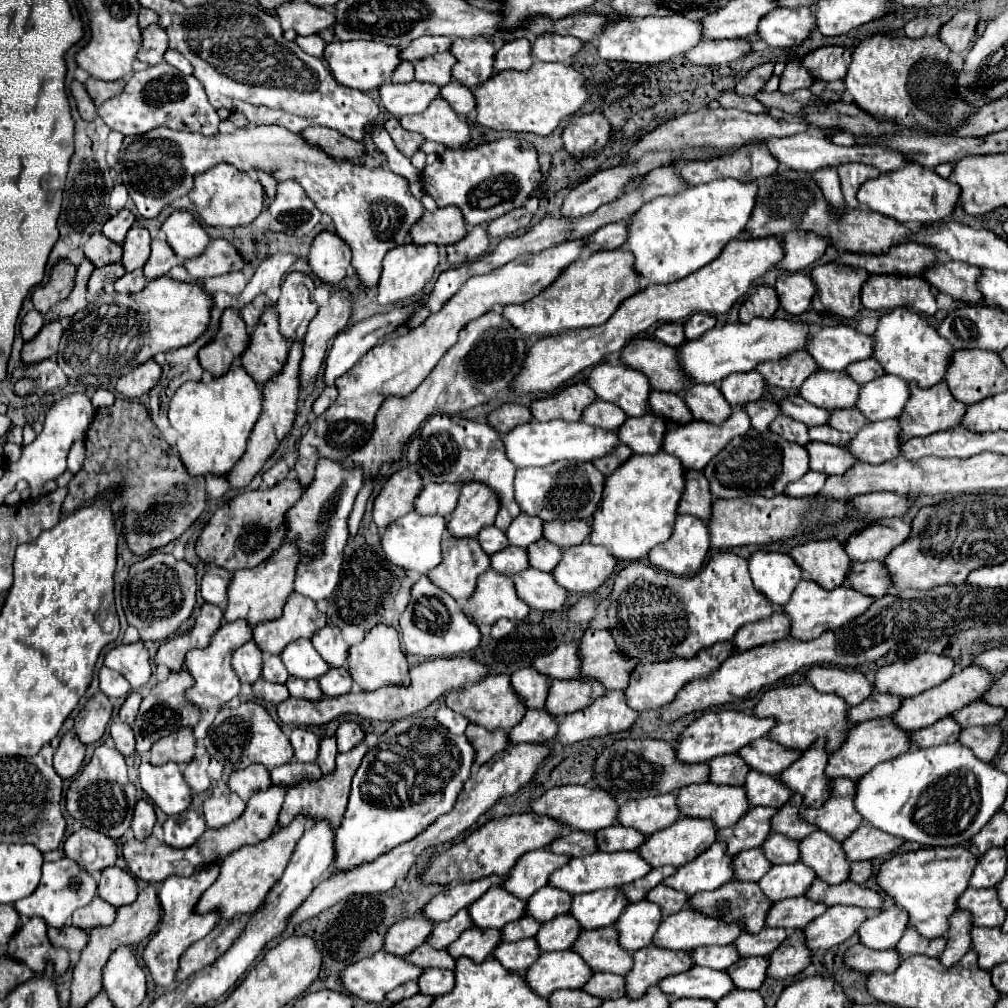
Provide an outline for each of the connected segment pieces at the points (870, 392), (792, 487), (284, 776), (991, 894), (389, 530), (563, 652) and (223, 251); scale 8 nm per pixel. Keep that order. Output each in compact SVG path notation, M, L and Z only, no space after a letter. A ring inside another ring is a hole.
M882 375L860 387L858 411L870 421L894 419L902 413L910 391L908 383L896 375Z
M808 471L808 473L806 473L806 475L802 475L798 481L792 481L790 485L786 485L784 495L798 497L798 499L804 499L804 497L814 497L814 495L822 489L824 481L826 481L826 475L824 475L824 473Z
M290 761L286 765L280 765L278 769L272 769L270 777L272 777L274 785L284 783L284 785L290 787L290 785L300 783L302 779L320 779L322 771L320 771L318 763L314 763L314 765L302 765L298 761Z
M966 889L958 897L958 909L968 911L974 927L1000 927L1006 909L1000 907L994 889Z
M408 513L404 517L400 517L400 521L394 521L386 527L386 531L380 537L380 547L384 557L398 567L404 569L414 569L418 573L426 573L432 567L436 567L442 561L440 555L440 541L446 533L446 519L444 517L424 517L418 513Z
M560 643L552 653L538 657L532 663L540 673L556 679L576 679L582 669L582 659L578 657L578 643Z
M216 239L210 243L210 247L206 249L204 255L184 261L184 267L192 275L192 279L200 281L206 277L240 271L244 267L244 261L242 261L240 251L232 243L228 243L224 239Z

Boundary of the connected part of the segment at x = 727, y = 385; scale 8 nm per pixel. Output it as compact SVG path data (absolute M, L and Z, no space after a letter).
M756 371L736 373L734 377L726 377L726 381L720 383L720 391L730 405L746 405L760 399L764 391L764 377Z

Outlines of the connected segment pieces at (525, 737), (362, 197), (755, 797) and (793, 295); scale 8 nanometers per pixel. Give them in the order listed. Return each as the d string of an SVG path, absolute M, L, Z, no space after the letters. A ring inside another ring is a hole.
M528 709L524 719L510 731L510 741L512 743L540 743L554 739L558 733L558 719L550 717L546 709Z
M280 125L240 127L232 133L216 133L214 137L156 127L138 137L124 137L120 149L122 181L138 213L146 219L156 217L174 199L188 195L194 173L208 171L218 163L230 163L246 173L262 169L276 181L300 183L316 207L332 217L336 233L352 249L352 265L364 287L378 283L384 255L410 237L414 221L418 221L424 211L420 199L410 193L408 181L392 173L386 165L370 169L360 163L330 159L302 135Z
M748 771L746 781L744 781L744 789L746 789L748 803L752 807L762 805L762 807L774 807L774 809L778 809L792 795L790 789L786 789L784 785L780 785L776 777L762 775L762 773L756 773L756 771Z
M804 273L780 275L774 289L778 293L782 309L786 313L790 313L790 315L804 313L810 307L812 297L816 293L816 287L814 287L812 279L808 275L804 275Z

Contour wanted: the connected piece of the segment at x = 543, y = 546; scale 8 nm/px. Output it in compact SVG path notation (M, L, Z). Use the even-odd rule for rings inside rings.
M546 539L530 545L526 549L526 553L530 553L530 567L534 567L538 571L548 571L548 573L558 565L558 561L562 557L562 551Z

